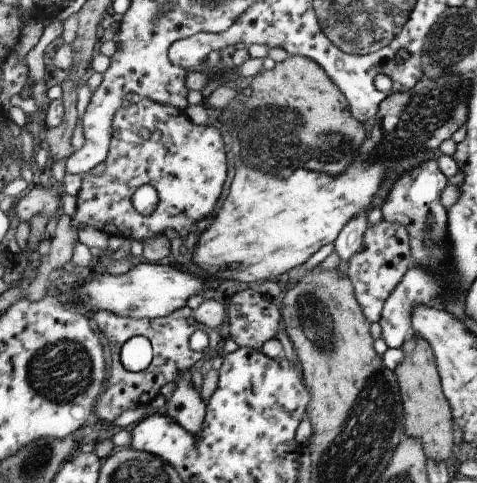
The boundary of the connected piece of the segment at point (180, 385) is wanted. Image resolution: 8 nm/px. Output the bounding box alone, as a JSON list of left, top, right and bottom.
[165,372,207,436]

